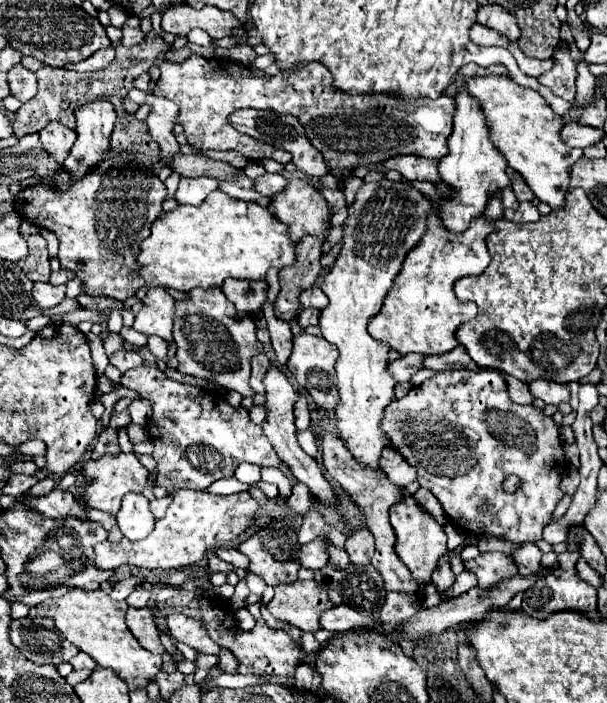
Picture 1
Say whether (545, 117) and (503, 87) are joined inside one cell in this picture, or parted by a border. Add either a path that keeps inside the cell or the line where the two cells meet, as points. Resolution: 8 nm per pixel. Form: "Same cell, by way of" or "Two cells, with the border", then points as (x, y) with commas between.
Same cell, by way of (532, 110)

